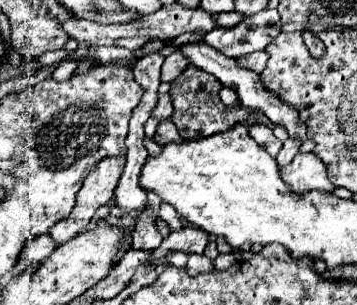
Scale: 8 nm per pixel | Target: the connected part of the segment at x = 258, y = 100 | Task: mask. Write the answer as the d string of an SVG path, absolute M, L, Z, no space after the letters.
M200 41L200 43L182 45L182 53L190 59L192 65L196 65L196 67L200 67L200 69L212 73L212 75L216 75L216 77L222 81L222 85L234 87L234 91L236 91L238 97L240 97L240 105L242 105L242 107L262 111L272 123L284 125L290 137L296 137L296 139L300 139L300 141L306 141L306 127L298 121L298 113L296 113L292 107L288 107L286 103L278 101L278 99L276 99L278 95L274 95L272 91L266 91L266 87L262 87L262 83L260 83L260 75L254 75L254 71L246 71L244 67L238 67L236 59L226 57L226 55L214 51L210 45L206 45L206 43L202 43L202 41Z

